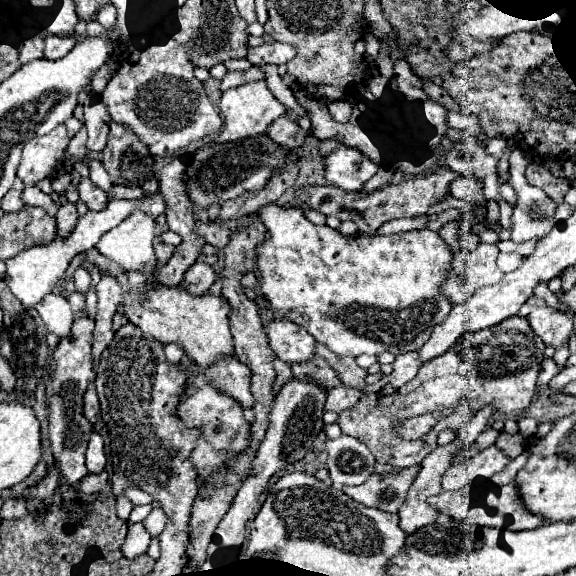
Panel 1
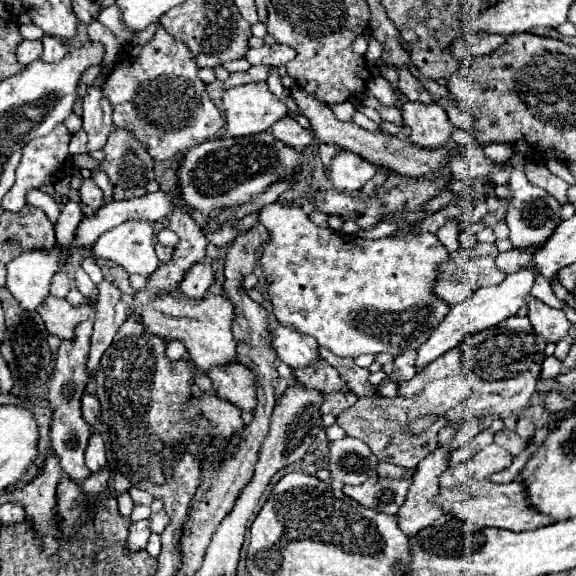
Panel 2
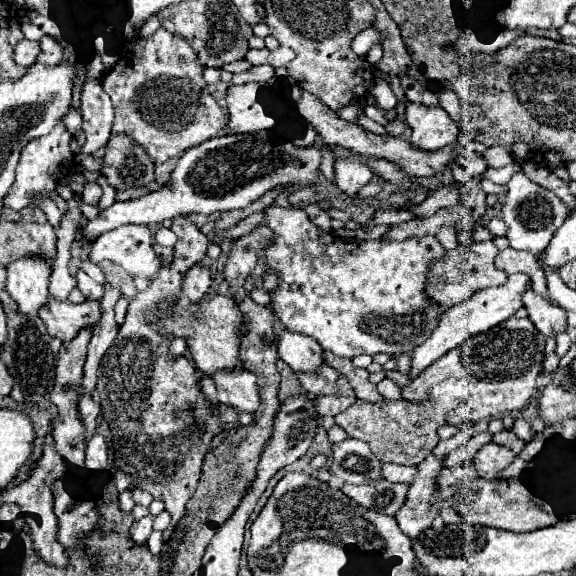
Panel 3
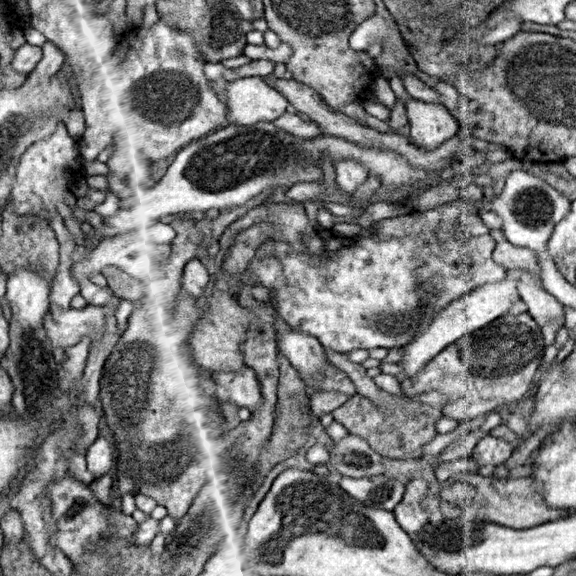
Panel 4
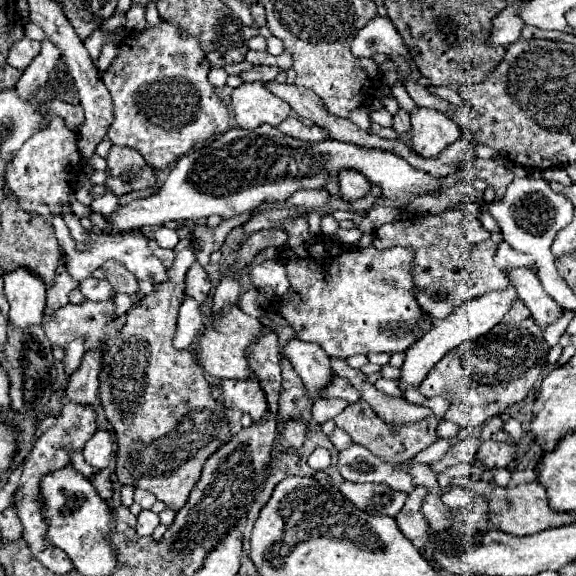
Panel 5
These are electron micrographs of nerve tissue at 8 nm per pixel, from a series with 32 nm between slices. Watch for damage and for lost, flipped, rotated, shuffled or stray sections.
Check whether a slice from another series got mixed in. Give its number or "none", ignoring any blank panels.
none

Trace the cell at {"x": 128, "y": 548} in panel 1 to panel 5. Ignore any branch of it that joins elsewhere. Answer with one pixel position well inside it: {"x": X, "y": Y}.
{"x": 148, "y": 520}

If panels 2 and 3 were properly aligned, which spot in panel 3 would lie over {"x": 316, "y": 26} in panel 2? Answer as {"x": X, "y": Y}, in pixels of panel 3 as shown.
{"x": 316, "y": 26}

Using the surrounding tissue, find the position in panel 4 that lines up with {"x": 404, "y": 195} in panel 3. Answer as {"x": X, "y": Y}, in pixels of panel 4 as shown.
{"x": 402, "y": 190}

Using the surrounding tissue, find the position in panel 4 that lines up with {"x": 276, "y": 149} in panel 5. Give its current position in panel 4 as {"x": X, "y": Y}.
{"x": 274, "y": 144}

